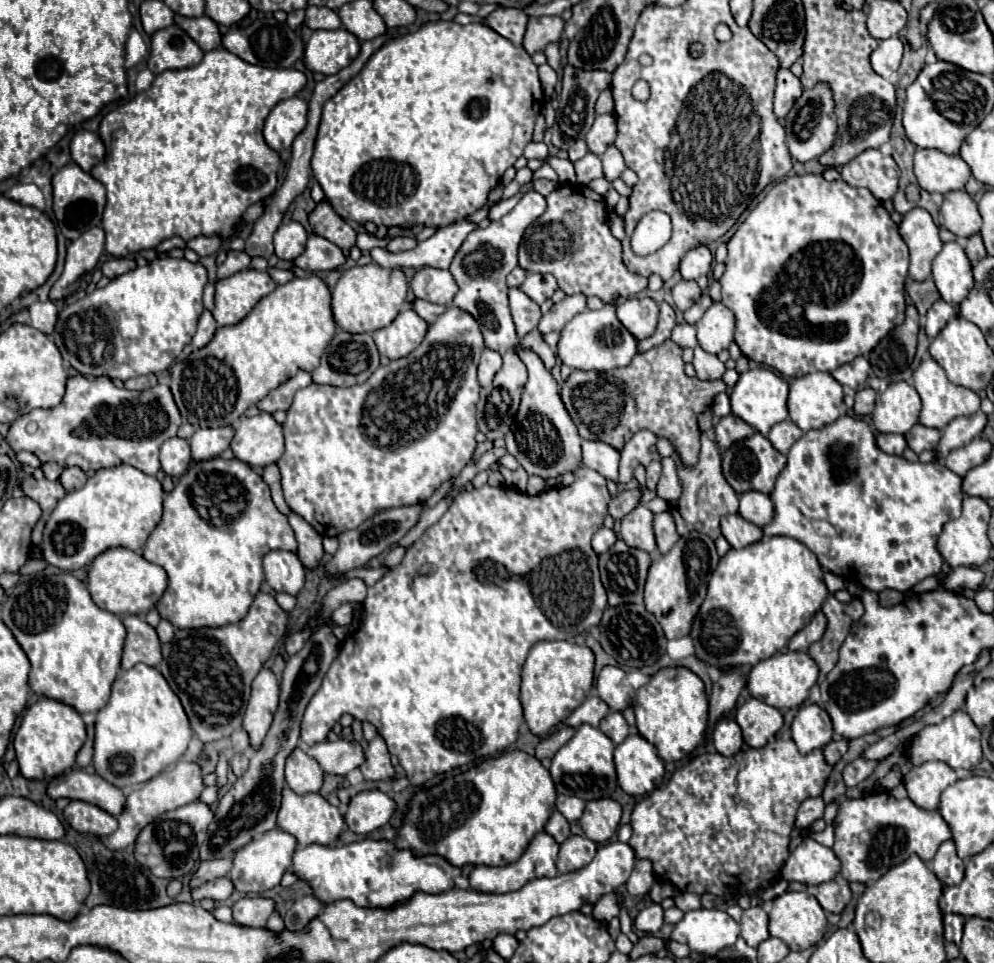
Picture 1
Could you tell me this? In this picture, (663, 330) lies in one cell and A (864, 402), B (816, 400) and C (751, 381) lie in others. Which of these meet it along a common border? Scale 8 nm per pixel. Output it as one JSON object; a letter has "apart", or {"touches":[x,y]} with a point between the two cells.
{"A":"apart","B":"apart","C":"apart"}

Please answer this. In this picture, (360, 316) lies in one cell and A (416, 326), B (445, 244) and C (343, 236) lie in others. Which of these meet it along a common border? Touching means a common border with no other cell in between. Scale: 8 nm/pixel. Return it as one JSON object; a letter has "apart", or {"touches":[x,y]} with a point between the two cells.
{"A":{"touches":[389,323]},"B":{"touches":[385,266]},"C":"apart"}

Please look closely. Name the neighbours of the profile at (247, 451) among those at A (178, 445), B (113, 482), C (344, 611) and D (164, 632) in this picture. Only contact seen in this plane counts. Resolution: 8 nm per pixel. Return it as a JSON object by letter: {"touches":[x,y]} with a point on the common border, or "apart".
{"A":"apart","B":"apart","C":"apart","D":"apart"}

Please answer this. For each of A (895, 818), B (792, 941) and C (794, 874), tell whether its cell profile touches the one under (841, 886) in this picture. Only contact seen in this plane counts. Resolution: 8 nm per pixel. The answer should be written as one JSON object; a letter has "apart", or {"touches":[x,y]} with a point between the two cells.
{"A":{"touches":[844,879]},"B":{"touches":[817,901]},"C":{"touches":[825,881]}}

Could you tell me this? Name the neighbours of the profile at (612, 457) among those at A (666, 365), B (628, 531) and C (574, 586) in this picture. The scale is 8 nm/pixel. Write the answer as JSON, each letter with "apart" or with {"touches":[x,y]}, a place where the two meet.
{"A":{"touches":[603,442]},"B":"apart","C":{"touches":[594,470]}}

